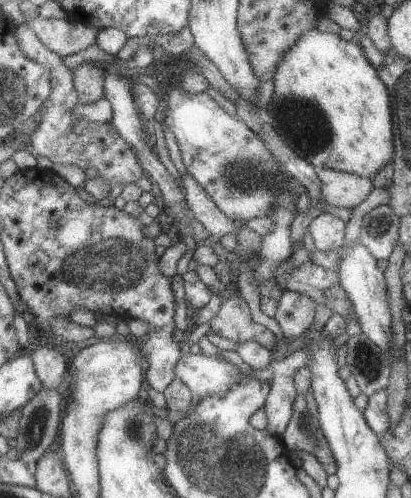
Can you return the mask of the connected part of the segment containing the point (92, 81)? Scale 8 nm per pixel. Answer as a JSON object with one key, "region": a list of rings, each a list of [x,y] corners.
{"region":[[[84,62],[73,69],[75,86],[81,103],[91,104],[101,100],[106,94],[106,75],[108,68],[98,62]]]}

